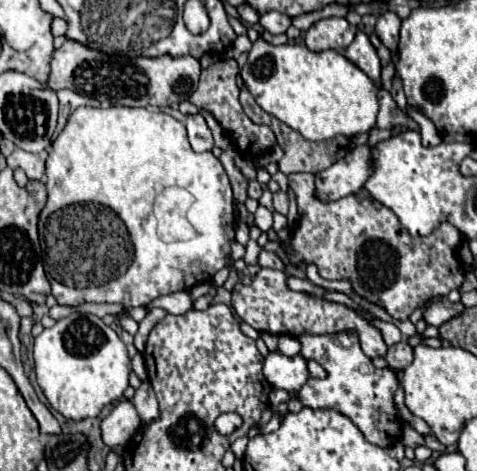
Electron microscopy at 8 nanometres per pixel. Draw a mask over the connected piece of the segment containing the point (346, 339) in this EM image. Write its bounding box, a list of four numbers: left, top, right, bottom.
[297,333,405,447]

